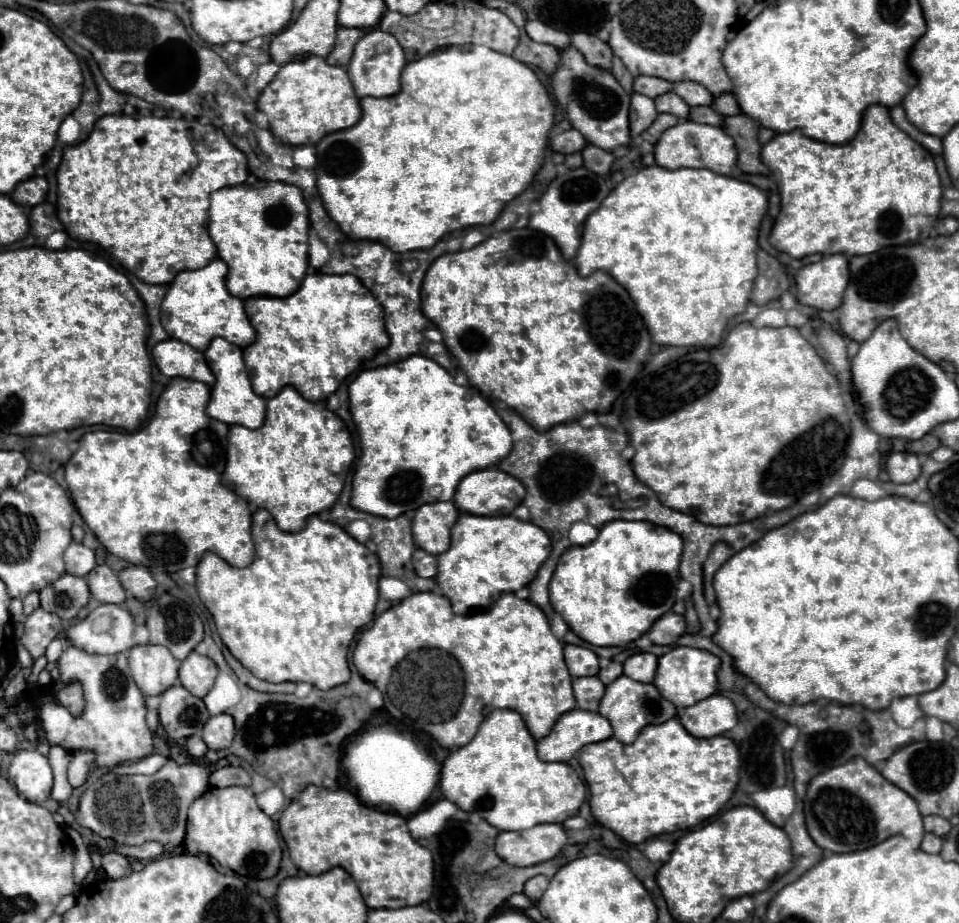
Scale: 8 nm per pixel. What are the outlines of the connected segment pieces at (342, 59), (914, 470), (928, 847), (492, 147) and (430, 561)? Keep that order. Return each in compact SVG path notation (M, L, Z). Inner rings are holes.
M339 27L337 29L337 41L333 51L327 57L329 65L337 65L337 67L347 67L353 47L359 41L359 37L363 37L361 29L347 29L347 27Z
M891 453L885 469L893 483L911 483L921 473L921 463L913 453Z
M925 833L923 841L921 841L921 849L925 853L939 853L941 851L941 839L935 837L933 833Z
M451 45L445 49L437 49L429 53L423 59L411 61L405 65L401 73L401 91L391 97L363 97L361 99L363 115L357 125L335 131L325 135L317 145L317 165L315 165L315 177L317 177L317 189L323 199L323 207L327 209L329 217L339 225L339 229L355 239L355 241L379 241L387 245L395 253L405 253L413 249L431 249L439 239L443 239L451 231L459 231L473 225L489 225L497 219L499 211L505 203L509 203L513 197L525 191L525 187L531 183L533 175L539 171L549 139L549 131L553 127L553 113L555 105L541 85L539 77L521 61L515 61L509 55L495 53L493 49L487 49L483 45Z
M415 549L413 553L413 567L419 577L435 577L437 573L437 559L423 549Z

